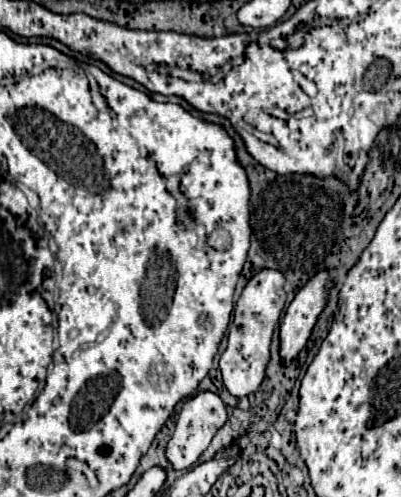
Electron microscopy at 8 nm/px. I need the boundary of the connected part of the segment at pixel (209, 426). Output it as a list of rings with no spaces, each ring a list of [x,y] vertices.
[[[197,391],[193,397],[189,397],[183,403],[183,409],[176,420],[175,431],[165,449],[165,457],[173,465],[173,469],[177,469],[177,471],[189,469],[199,459],[199,455],[207,449],[207,445],[210,444],[225,421],[227,421],[227,407],[217,393]]]

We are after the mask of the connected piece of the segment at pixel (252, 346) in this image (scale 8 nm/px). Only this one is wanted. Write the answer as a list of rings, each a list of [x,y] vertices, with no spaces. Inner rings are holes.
[[[262,269],[249,279],[245,285],[233,313],[233,325],[229,329],[229,345],[223,351],[219,359],[219,369],[223,375],[223,383],[229,393],[235,397],[245,397],[261,385],[265,377],[265,367],[269,363],[269,347],[271,347],[271,337],[273,331],[279,323],[279,315],[283,313],[285,307],[285,277],[274,269]]]

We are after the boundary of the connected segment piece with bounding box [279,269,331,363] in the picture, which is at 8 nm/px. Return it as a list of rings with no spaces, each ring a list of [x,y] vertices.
[[[319,271],[311,277],[295,295],[291,305],[285,311],[281,323],[281,357],[289,363],[297,353],[305,347],[321,311],[327,305],[327,285],[331,281],[331,273]]]

